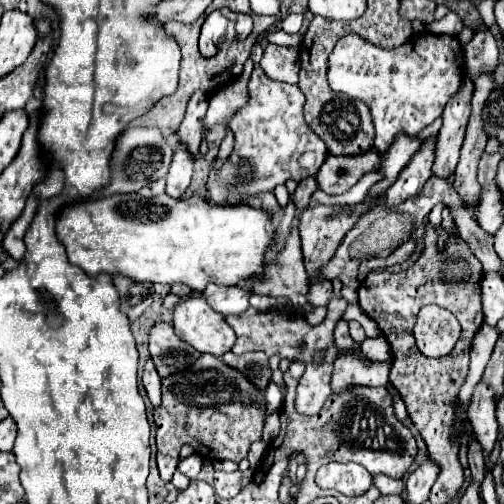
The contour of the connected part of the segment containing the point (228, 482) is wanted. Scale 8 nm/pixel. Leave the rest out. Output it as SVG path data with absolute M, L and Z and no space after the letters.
M215 472L213 488L219 498L233 498L241 490L241 472Z

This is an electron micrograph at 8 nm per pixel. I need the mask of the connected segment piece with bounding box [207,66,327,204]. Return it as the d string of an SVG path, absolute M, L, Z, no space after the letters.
M255 66L249 80L249 102L231 120L235 146L227 160L215 168L217 158L211 162L207 180L207 198L211 204L241 204L243 194L271 192L285 180L303 180L317 174L327 158L323 140L307 126L303 118L305 94L287 82L269 78L263 68Z

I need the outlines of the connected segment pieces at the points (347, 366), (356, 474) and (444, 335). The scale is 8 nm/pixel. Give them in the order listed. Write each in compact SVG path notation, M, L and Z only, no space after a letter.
M337 350L331 388L333 392L341 392L349 384L389 386L389 366L389 362L367 362L357 350Z
M325 464L317 470L317 486L359 496L371 486L371 474L359 464Z
M423 306L419 310L413 336L417 340L417 348L427 358L447 356L459 340L459 334L459 320L449 310L439 306Z

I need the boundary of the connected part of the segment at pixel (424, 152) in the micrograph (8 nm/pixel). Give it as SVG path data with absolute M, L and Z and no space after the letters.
M435 136L427 138L427 144L423 144L423 148L411 158L411 164L403 168L403 172L399 174L399 180L395 180L395 184L387 190L387 196L385 196L387 206L397 206L409 200L411 196L417 196L423 184L433 176L431 160L435 150L435 140L437 140Z

